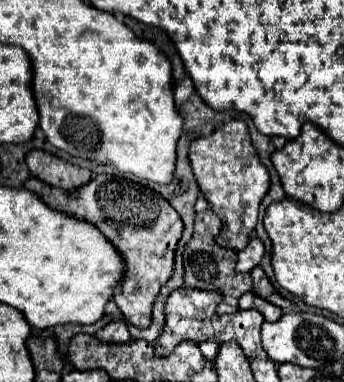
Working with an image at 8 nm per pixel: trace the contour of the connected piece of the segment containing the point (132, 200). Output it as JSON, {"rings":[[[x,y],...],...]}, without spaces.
{"rings":[[[99,175],[75,191],[55,189],[31,177],[25,183],[25,189],[35,191],[55,209],[91,221],[121,251],[125,257],[125,279],[115,291],[113,301],[129,323],[139,329],[149,327],[155,299],[161,287],[173,277],[175,249],[183,233],[183,221],[177,217],[177,211],[169,205],[169,201],[149,187],[113,175]]]}

